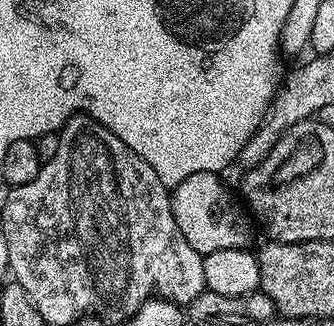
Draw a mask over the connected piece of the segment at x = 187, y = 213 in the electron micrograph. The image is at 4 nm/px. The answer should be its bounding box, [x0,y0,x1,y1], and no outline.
[170,171,248,257]

